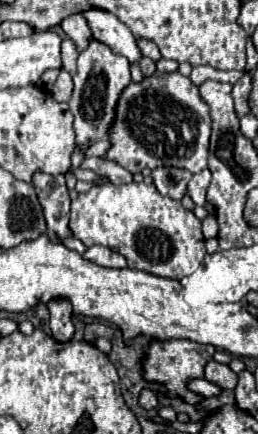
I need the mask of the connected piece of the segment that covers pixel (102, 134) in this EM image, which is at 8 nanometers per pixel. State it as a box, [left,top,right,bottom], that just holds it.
[70,39,132,185]

